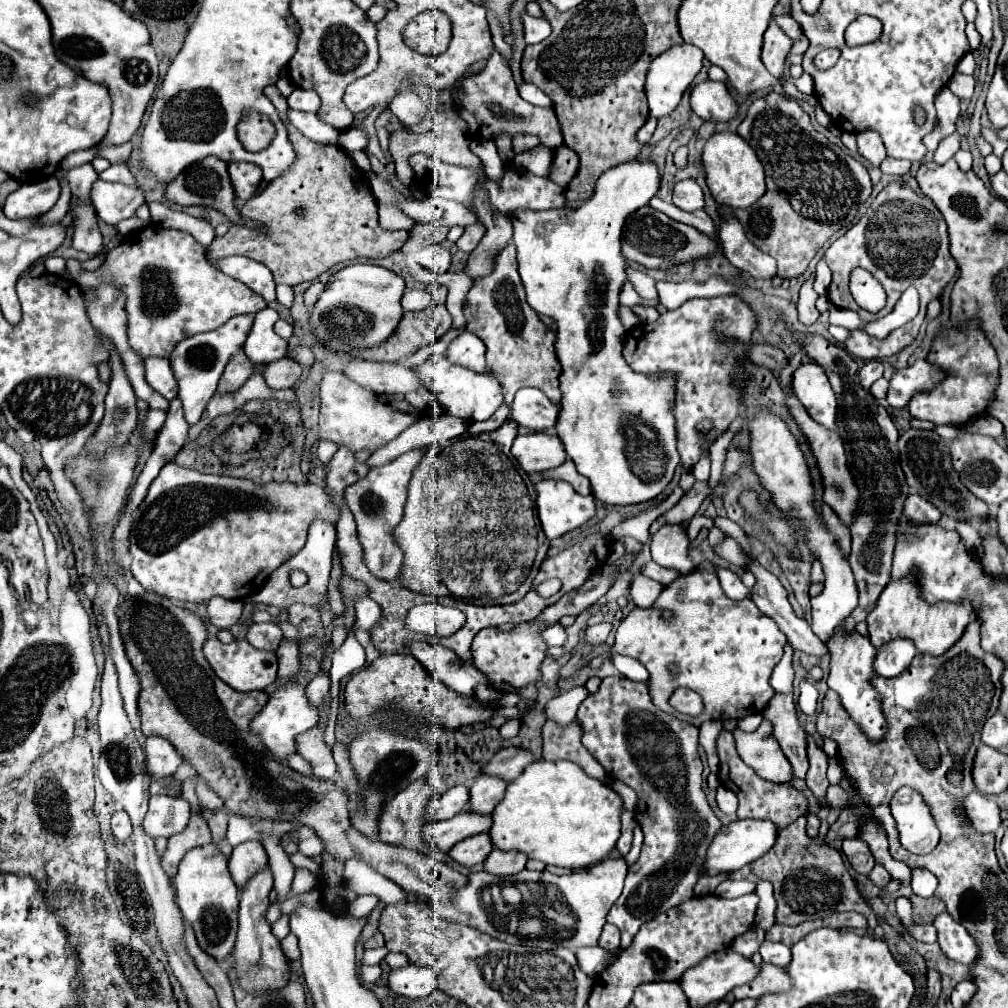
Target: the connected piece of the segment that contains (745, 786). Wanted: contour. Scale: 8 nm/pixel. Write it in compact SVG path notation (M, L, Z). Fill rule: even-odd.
M720 732L716 738L716 752L720 758L720 782L728 788L734 790L736 786L736 796L740 800L740 808L738 808L738 818L756 818L756 820L770 820L776 824L778 830L784 830L788 824L792 824L798 816L802 816L808 808L808 800L802 792L790 788L790 786L780 786L774 782L768 782L764 778L760 778L750 766L746 766L738 752L736 752L736 744L734 744L734 736L732 732Z

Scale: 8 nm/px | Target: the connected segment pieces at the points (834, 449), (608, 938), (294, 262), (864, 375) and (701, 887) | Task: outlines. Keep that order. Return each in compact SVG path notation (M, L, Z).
M788 394L786 396L786 404L790 406L792 410L792 416L796 418L800 430L806 434L806 438L810 440L810 448L818 460L818 466L820 466L820 472L822 472L822 478L824 478L824 502L828 506L832 506L834 512L838 512L838 516L850 524L852 520L852 510L856 510L856 486L852 482L852 476L848 474L848 464L846 464L846 452L844 452L844 446L840 442L840 436L832 430L826 430L824 426L820 426L818 422L814 422L808 412L804 410L804 406L800 406L800 402L796 402L796 396L794 394Z
M604 924L604 930L600 934L598 944L600 944L600 948L610 950L610 952L618 950L620 948L620 930L616 926L612 926L612 924Z
M286 126L290 142L296 150L296 162L288 174L270 182L262 192L258 192L252 200L244 204L240 216L244 220L252 220L260 226L260 232L248 226L232 224L224 238L214 238L206 256L208 260L220 260L226 256L246 256L256 262L262 262L274 276L276 284L296 286L306 280L318 278L322 272L330 270L334 264L354 260L354 258L386 258L392 252L400 250L406 242L406 230L384 230L378 224L378 208L372 196L368 182L364 180L364 172L356 170L348 154L330 144L318 144L308 140L300 130L294 126Z
M870 360L858 374L860 374L860 386L864 390L868 390L872 386L872 382L876 382L882 376L882 364L878 360Z
M700 874L696 886L694 886L694 896L706 896L706 894L714 894L716 886L726 880L728 874L720 874L720 876L706 876L706 874Z

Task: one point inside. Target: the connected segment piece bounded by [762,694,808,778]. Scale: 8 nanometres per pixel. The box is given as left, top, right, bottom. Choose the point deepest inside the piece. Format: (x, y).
(791, 736)

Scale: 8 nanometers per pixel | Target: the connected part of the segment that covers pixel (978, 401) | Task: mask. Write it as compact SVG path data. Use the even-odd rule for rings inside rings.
M970 318L968 322L952 324L944 322L932 340L926 360L944 372L944 378L936 382L928 392L912 396L908 408L914 418L930 420L934 424L968 424L978 414L984 414L996 398L996 386L1000 384L1000 364L996 350L982 332L982 322Z

